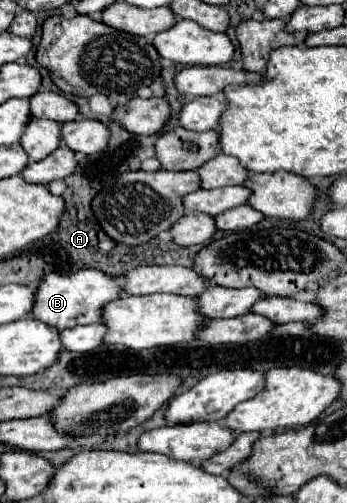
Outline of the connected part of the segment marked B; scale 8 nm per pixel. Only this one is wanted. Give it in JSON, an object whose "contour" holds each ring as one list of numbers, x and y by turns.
{"contour":[[81,269,73,275,59,275,59,273,47,273,41,281,41,285,35,291,35,307,33,317,55,327,57,331,77,327,77,325,89,325,89,323,103,323,101,309,119,299,123,293,121,283,97,269]]}

